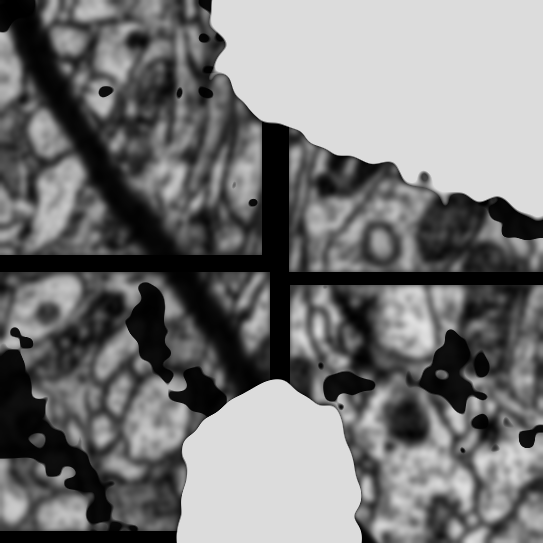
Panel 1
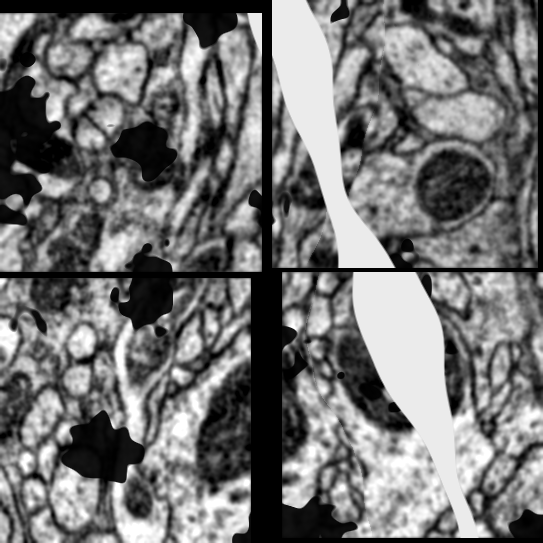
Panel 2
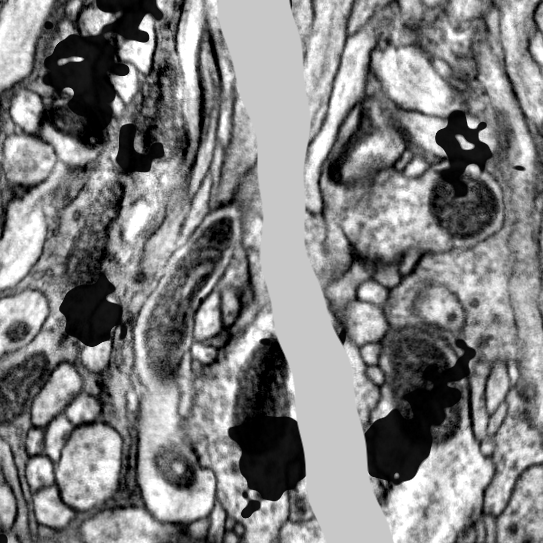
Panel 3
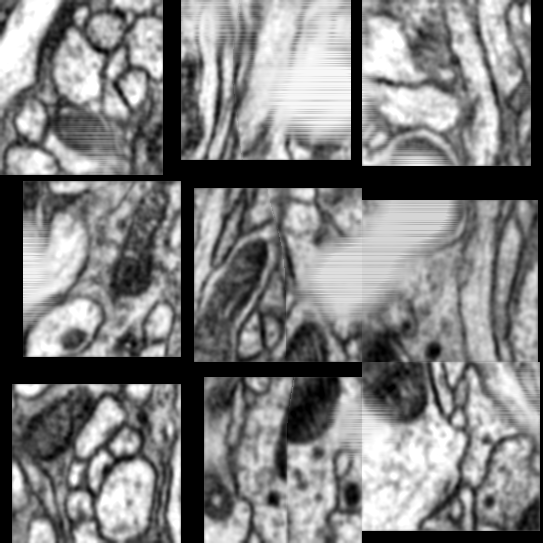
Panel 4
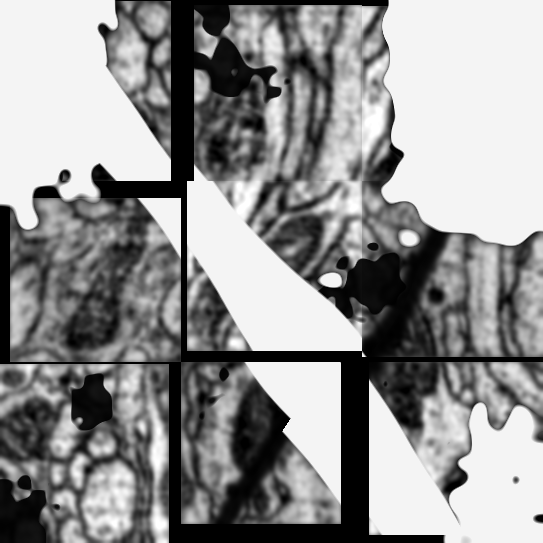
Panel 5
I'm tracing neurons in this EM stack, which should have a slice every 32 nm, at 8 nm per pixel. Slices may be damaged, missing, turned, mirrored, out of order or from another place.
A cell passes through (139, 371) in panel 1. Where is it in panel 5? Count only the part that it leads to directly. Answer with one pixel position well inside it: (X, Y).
(103, 444)

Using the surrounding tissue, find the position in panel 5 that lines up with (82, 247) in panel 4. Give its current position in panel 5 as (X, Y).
(38, 301)

